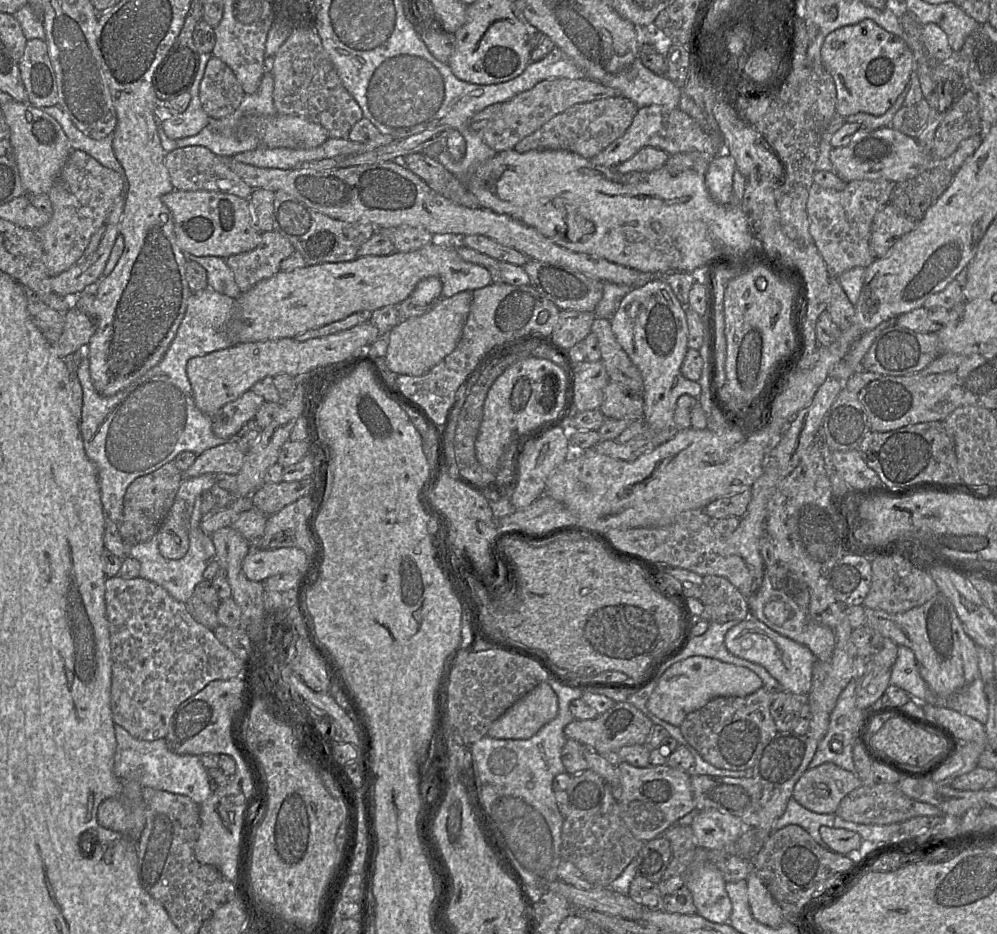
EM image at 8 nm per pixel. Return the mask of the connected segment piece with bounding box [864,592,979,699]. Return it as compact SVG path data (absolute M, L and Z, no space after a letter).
M941 592L926 603L903 613L891 614L868 607L864 607L864 611L866 626L883 637L890 638L897 645L904 645L913 651L921 677L938 699L947 699L979 676L976 644L964 631L951 601Z

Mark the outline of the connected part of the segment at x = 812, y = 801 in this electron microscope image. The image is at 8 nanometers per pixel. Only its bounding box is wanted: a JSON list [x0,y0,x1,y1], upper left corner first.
[792,762,860,814]

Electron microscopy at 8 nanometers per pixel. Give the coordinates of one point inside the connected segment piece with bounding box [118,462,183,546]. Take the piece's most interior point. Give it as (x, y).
(147, 500)

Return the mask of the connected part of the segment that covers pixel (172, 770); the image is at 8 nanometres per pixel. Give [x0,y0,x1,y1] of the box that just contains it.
[114,724,212,805]

